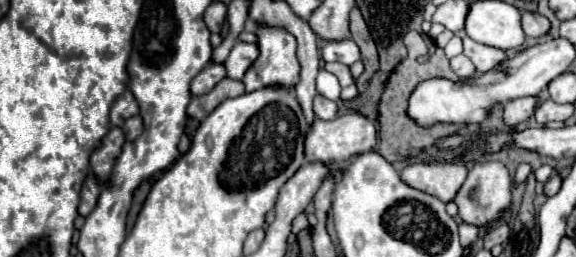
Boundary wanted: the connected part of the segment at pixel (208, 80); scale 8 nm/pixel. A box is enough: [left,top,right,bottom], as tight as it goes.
[192,63,226,95]

